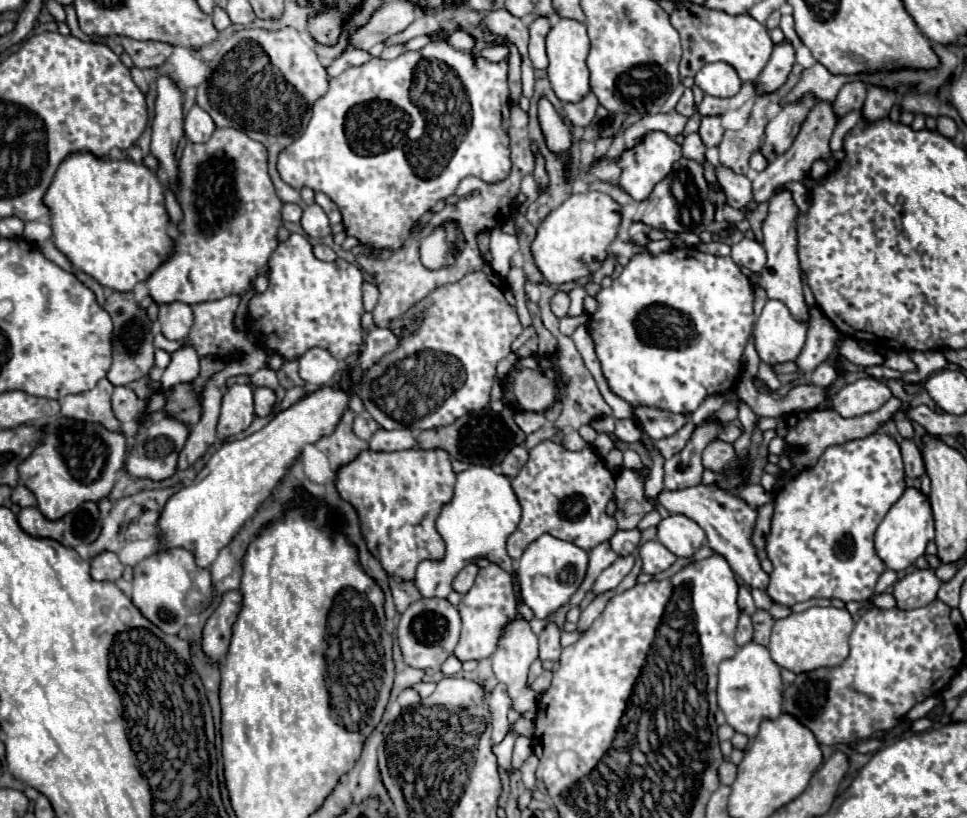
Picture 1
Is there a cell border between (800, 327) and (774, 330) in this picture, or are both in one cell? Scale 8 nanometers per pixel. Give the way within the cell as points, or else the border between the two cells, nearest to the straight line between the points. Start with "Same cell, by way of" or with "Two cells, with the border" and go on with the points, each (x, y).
Same cell, by way of (788, 340)

